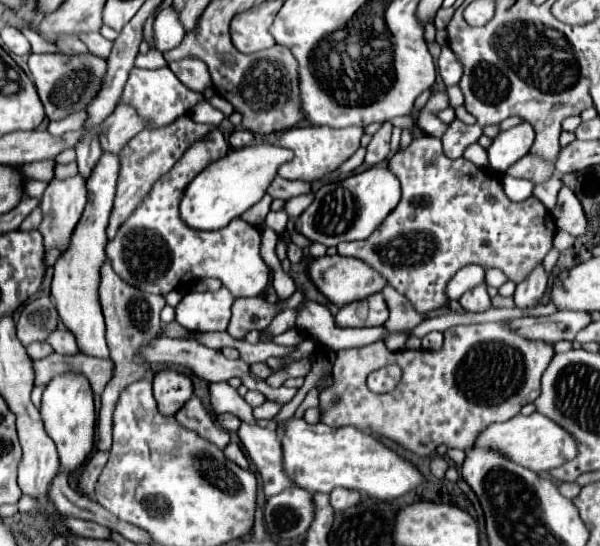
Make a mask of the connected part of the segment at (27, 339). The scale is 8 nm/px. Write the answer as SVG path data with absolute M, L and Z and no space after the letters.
M47 295L29 301L17 321L17 339L27 347L33 341L45 341L57 327L57 311Z

